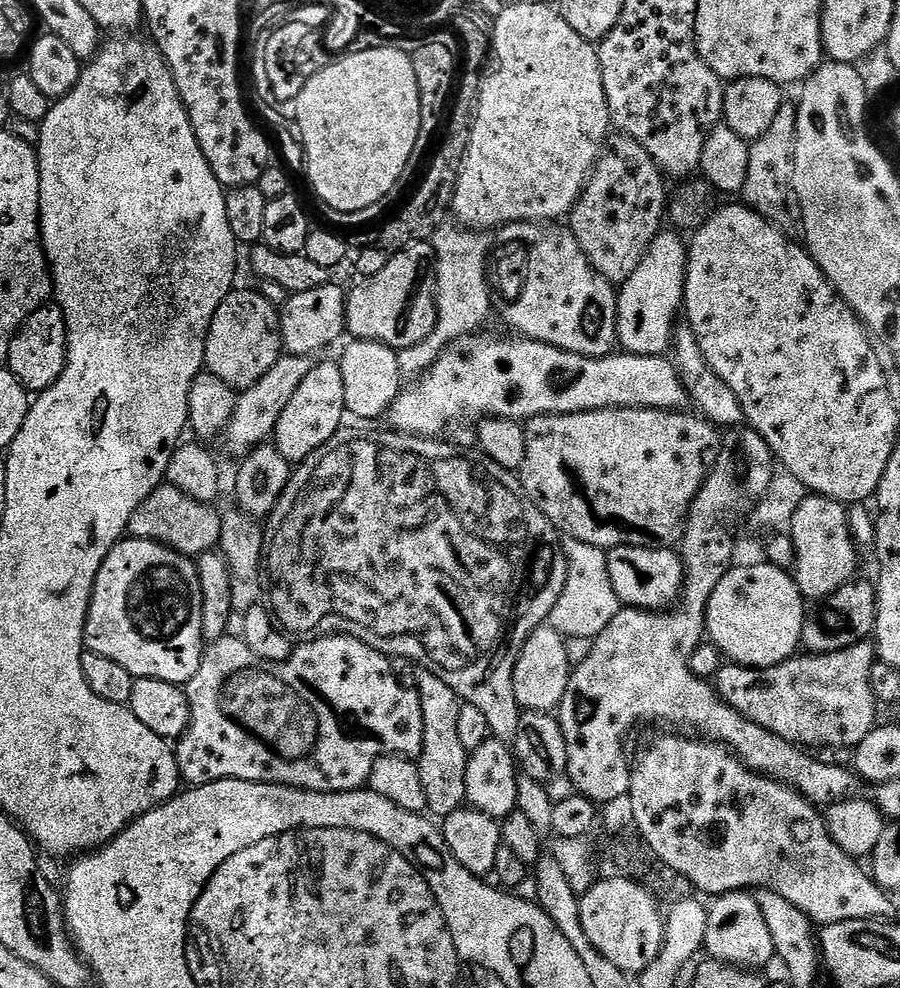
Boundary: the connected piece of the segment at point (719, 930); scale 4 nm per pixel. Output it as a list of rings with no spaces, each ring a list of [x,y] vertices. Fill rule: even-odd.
[[[747,891],[727,892],[724,896],[715,897],[707,911],[703,951],[711,959],[749,970],[764,970],[774,960],[774,938],[770,938],[770,926],[766,926],[766,918],[762,918],[762,910],[758,910],[755,895]]]

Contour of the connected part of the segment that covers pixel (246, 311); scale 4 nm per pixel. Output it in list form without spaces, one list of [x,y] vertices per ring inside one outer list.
[[[260,290],[229,292],[210,322],[204,347],[205,369],[222,378],[226,386],[243,390],[254,386],[258,378],[262,378],[262,374],[266,374],[266,370],[280,360],[281,355],[278,308],[267,301]]]

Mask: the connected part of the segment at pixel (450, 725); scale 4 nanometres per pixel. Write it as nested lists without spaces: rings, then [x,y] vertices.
[[[416,666],[411,669],[416,679],[414,690],[422,706],[422,750],[418,757],[422,791],[426,794],[426,806],[433,817],[443,818],[454,814],[459,808],[465,807],[466,794],[466,766],[470,753],[462,747],[458,738],[458,710],[461,699],[442,678],[430,674],[430,670]]]

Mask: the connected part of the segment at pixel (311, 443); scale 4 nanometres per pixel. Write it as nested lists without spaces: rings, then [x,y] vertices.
[[[313,363],[310,374],[302,378],[302,386],[294,390],[294,398],[290,398],[286,410],[282,410],[282,418],[278,418],[274,433],[274,446],[282,458],[295,466],[301,460],[310,458],[310,454],[320,452],[336,432],[341,431],[345,423],[344,387],[342,386],[342,370],[339,363]]]

